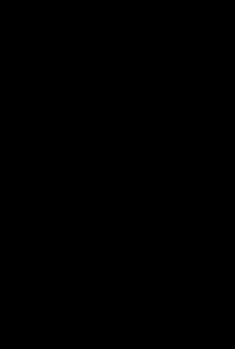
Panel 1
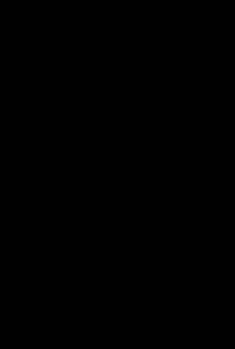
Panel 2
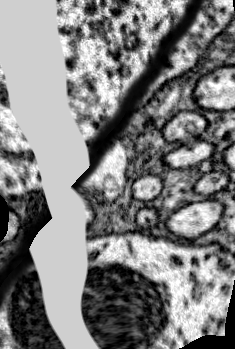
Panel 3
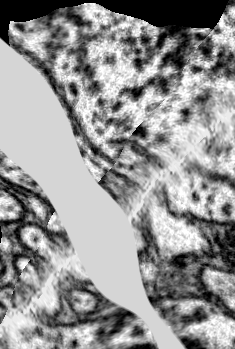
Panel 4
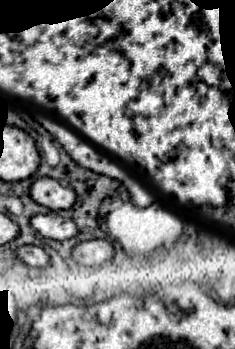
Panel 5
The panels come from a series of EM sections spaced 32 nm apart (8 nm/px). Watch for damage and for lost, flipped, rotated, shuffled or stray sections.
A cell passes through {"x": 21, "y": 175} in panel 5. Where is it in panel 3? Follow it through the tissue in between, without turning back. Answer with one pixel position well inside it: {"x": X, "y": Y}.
{"x": 225, "y": 90}

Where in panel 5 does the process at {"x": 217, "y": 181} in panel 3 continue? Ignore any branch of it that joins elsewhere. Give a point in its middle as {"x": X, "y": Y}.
{"x": 36, "y": 257}

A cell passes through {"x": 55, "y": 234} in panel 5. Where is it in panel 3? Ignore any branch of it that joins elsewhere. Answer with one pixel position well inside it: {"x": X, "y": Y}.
{"x": 192, "y": 151}

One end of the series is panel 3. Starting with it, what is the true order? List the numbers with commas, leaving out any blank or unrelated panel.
3, 4, 5

